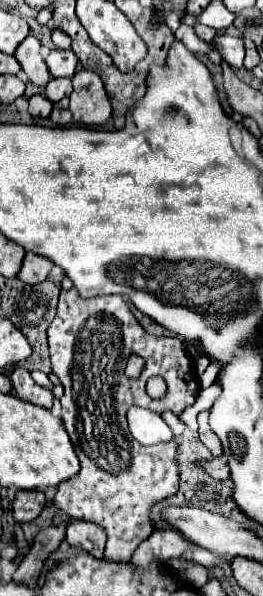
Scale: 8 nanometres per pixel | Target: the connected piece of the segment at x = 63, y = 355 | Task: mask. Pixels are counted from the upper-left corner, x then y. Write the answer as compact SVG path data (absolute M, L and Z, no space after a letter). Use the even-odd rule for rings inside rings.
M76 288L62 290L60 292L60 302L56 316L52 324L48 326L48 344L50 344L50 356L52 356L52 372L60 378L64 386L64 396L60 398L62 402L62 422L64 428L74 444L74 450L80 458L80 472L58 484L58 492L54 498L54 506L62 512L66 512L70 518L76 520L96 520L100 526L110 536L110 548L104 550L104 556L113 562L129 562L138 548L138 544L152 532L150 524L150 508L178 492L178 480L180 480L180 470L176 464L176 450L178 444L174 440L170 442L160 442L154 446L142 446L138 444L128 430L126 422L126 412L130 406L142 406L150 408L154 412L164 412L172 410L174 414L180 414L186 406L194 404L196 394L200 390L198 376L194 370L194 360L188 356L186 346L180 338L176 336L152 336L148 334L126 302L118 296L98 296L98 298L82 298ZM132 354L138 354L144 358L144 370L140 378L128 378L124 374L126 368L126 358ZM152 376L162 376L167 383L167 392L164 398L152 400L146 394L146 380Z

